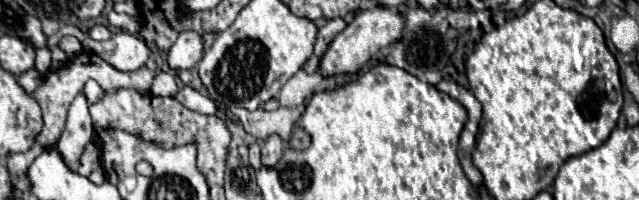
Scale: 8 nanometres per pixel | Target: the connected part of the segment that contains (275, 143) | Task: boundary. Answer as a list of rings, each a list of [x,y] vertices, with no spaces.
[[[277,134],[269,136],[261,146],[261,162],[263,162],[263,166],[271,168],[273,164],[277,164],[281,154],[283,154],[283,148],[285,148],[285,144]]]

